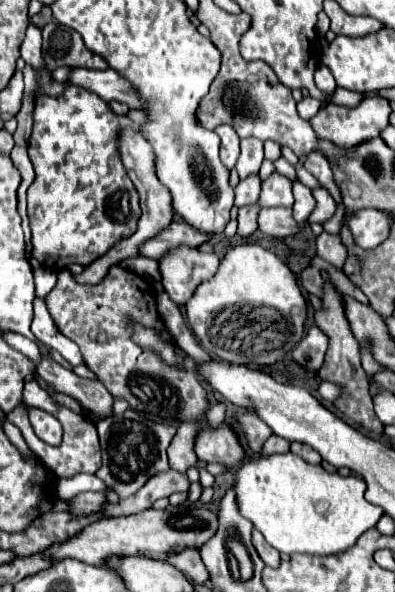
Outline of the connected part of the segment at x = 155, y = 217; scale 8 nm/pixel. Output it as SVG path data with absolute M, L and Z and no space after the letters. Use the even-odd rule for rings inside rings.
M122 128L120 130L120 138L118 138L118 150L120 150L120 158L122 158L122 164L132 180L132 184L136 186L138 194L140 194L140 208L142 208L142 216L140 216L140 222L138 222L138 230L120 240L120 244L116 244L114 248L110 248L102 258L94 260L90 266L86 266L86 270L80 274L80 280L82 284L96 284L102 280L102 276L106 276L108 268L112 264L118 264L120 260L126 260L126 258L134 258L134 256L140 256L140 246L154 238L156 234L160 234L162 230L166 230L172 222L174 222L174 208L172 208L172 198L170 198L170 192L168 188L156 178L156 172L154 172L154 152L152 152L152 146L138 134L134 132L132 128Z

